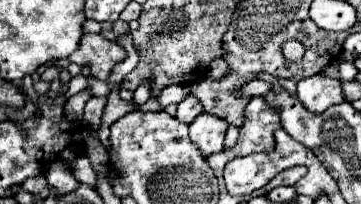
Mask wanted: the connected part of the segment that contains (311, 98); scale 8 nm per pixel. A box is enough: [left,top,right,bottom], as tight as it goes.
[296,74,344,114]

